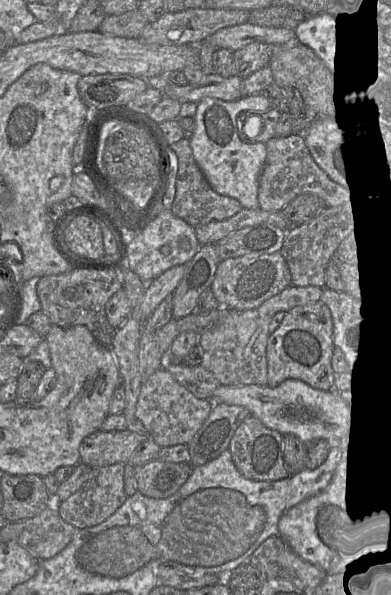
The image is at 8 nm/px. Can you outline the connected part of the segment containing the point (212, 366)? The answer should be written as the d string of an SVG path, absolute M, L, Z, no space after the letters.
M291 284L257 308L228 311L218 325L199 334L198 346L203 351L201 365L209 370L221 385L268 385L267 342L272 317L277 312L287 312L296 306L317 302L322 296L322 291L320 287L298 287Z

